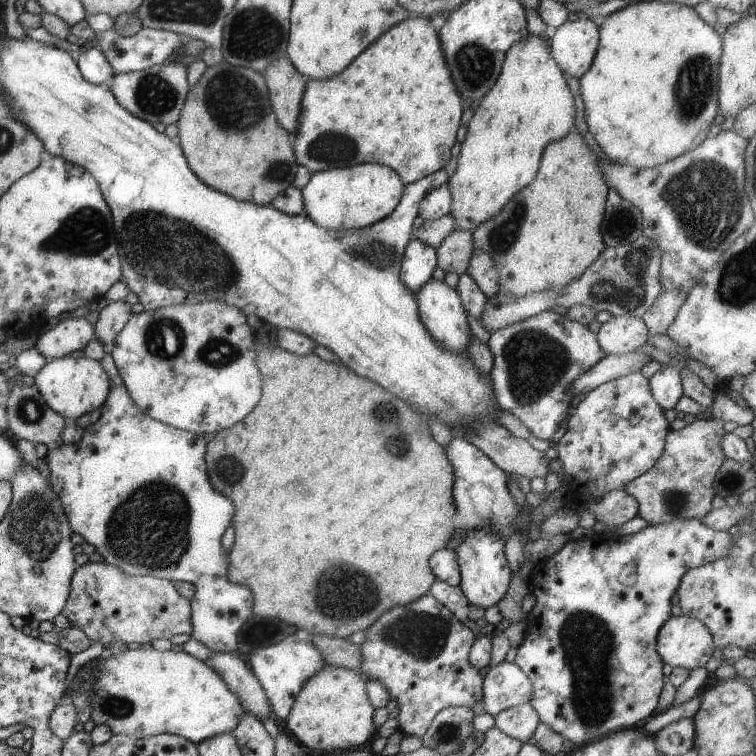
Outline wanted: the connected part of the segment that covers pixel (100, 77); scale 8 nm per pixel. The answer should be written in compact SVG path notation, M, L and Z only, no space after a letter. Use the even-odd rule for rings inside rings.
M95 46L81 50L76 66L82 78L93 86L107 85L113 78L109 60Z

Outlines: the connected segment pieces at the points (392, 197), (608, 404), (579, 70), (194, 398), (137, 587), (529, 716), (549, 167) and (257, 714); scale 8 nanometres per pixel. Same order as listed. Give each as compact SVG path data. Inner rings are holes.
M359 163L311 172L307 184L299 192L303 200L303 213L313 224L330 230L350 230L361 229L385 219L385 216L388 216L399 203L403 190L403 182L399 179L397 172L391 168L376 163Z
M640 370L597 386L571 409L554 439L553 447L557 452L557 459L562 464L562 475L558 476L553 472L545 474L544 494L548 496L554 490L561 490L561 484L569 484L569 480L575 482L577 492L581 492L581 498L585 496L585 500L599 500L607 492L624 489L627 482L644 474L657 462L657 458L663 452L668 430L664 412L653 399L648 380L642 376Z
M581 16L565 20L548 36L549 54L563 74L579 79L591 67L597 51L598 26Z
M117 300L109 302L100 312L97 322L93 325L94 339L101 342L101 346L108 347L109 354L113 358L115 369L118 376L121 378L127 393L133 403L147 416L148 418L157 420L163 424L167 424L173 428L185 430L197 436L205 434L215 434L233 426L235 422L243 419L251 412L251 408L259 401L261 394L261 376L256 366L255 344L253 344L254 331L249 328L246 322L246 316L243 316L237 308L219 304L219 302L201 302L201 304L185 305L175 304L157 308L156 310L144 309L139 314L132 314L130 305Z
M87 562L73 572L68 600L60 613L71 627L82 630L91 642L108 647L113 642L125 645L171 639L176 634L191 634L190 602L182 598L171 581L151 576L127 576L103 562Z
M528 703L507 708L493 716L494 726L509 738L523 744L531 741L533 732L540 724L537 714Z
M572 129L559 140L549 142L540 162L539 170L527 188L521 188L491 220L477 224L477 228L470 232L473 247L483 250L497 270L496 294L519 298L525 294L565 288L575 278L579 278L606 247L601 240L599 222L605 208L607 186L598 165L599 160L582 136Z
M211 652L206 663L227 684L227 688L241 700L245 712L255 718L267 718L271 708L263 688L255 680L250 668L235 653Z

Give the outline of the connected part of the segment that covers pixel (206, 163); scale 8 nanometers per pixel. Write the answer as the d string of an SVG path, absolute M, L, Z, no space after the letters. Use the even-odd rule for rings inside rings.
M224 61L206 66L195 84L188 88L181 113L175 122L177 144L193 175L206 186L235 200L267 205L279 192L292 186L297 164L290 134L279 126L271 109L268 89L259 72L232 66Z

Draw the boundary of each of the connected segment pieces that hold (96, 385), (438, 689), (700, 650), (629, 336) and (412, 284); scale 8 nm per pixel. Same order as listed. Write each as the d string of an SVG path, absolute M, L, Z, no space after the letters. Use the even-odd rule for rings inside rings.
M66 355L43 361L34 378L35 389L43 398L45 405L64 420L75 420L91 410L100 408L109 391L109 378L105 376L99 362L89 358L71 358Z
M428 593L407 605L389 608L389 611L383 612L364 632L365 640L358 645L361 650L360 674L365 680L379 680L389 690L389 696L397 702L393 713L397 719L397 730L403 735L420 738L439 710L449 706L471 709L481 701L483 672L470 666L467 660L476 637L453 613Z
M687 616L670 617L659 628L656 652L663 664L691 671L705 667L714 650L707 628Z
M617 315L601 324L596 340L605 355L623 355L643 345L647 335L648 329L640 317Z
M410 239L402 255L399 282L407 292L411 292L411 296L415 296L421 292L425 282L433 278L437 266L436 250L419 240Z

